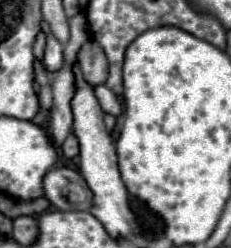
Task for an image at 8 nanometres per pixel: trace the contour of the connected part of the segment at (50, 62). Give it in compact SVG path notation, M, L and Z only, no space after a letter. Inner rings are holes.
M48 30L48 40L46 40L46 50L44 50L42 64L44 64L44 70L48 74L58 72L64 64L64 46L50 34L50 30Z

